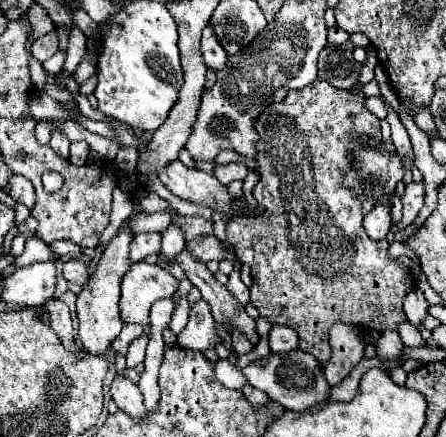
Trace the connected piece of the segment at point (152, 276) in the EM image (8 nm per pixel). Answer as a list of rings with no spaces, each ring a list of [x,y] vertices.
[[[136,262],[132,264],[130,272],[124,276],[122,282],[122,298],[120,298],[120,318],[126,324],[142,324],[144,328],[150,328],[150,320],[148,320],[148,312],[150,306],[160,300],[160,298],[168,298],[178,290],[178,280],[168,274],[166,270],[162,270],[156,264],[146,264],[146,262]]]

